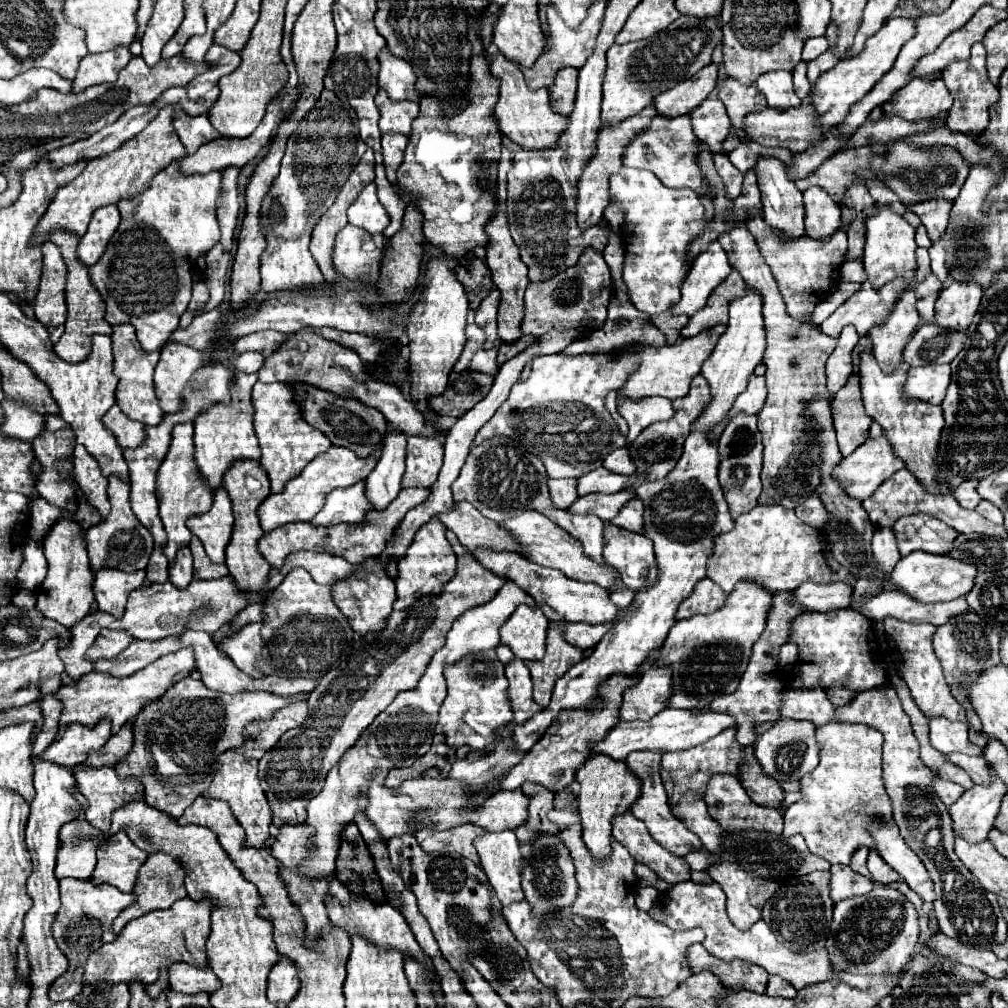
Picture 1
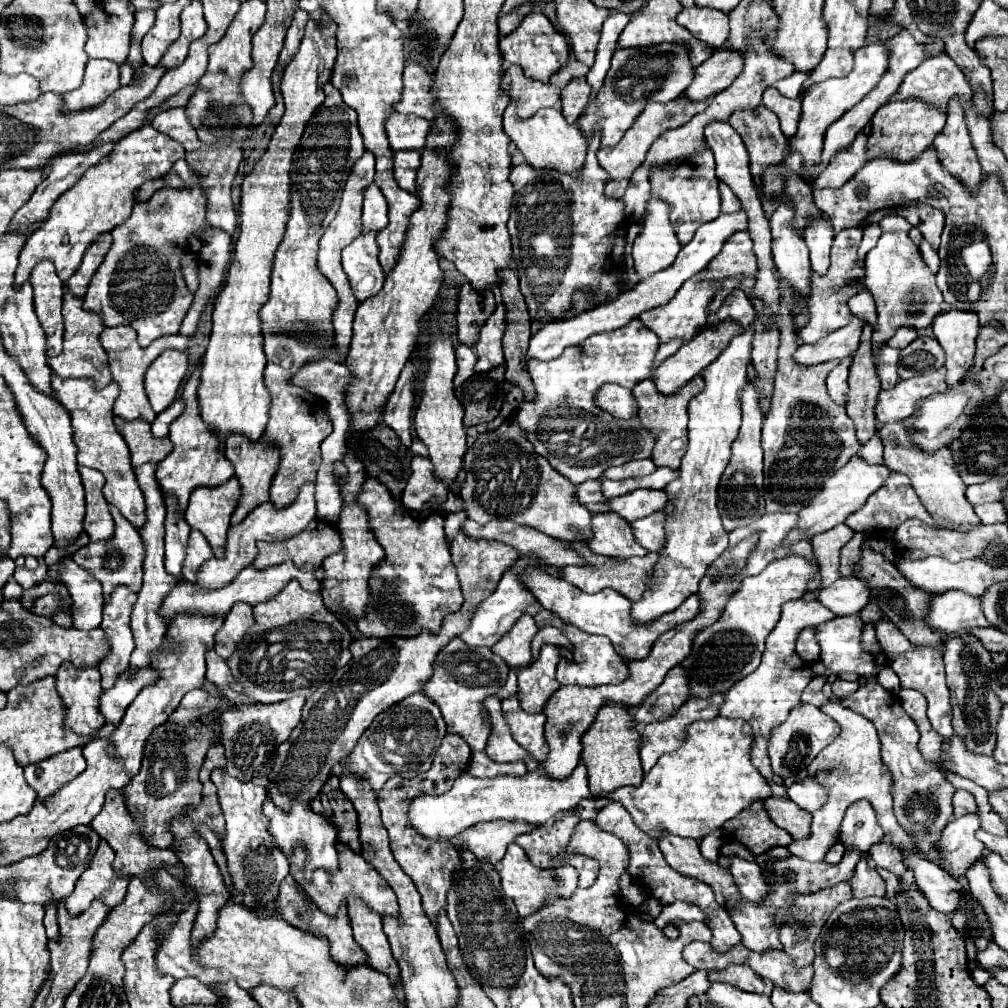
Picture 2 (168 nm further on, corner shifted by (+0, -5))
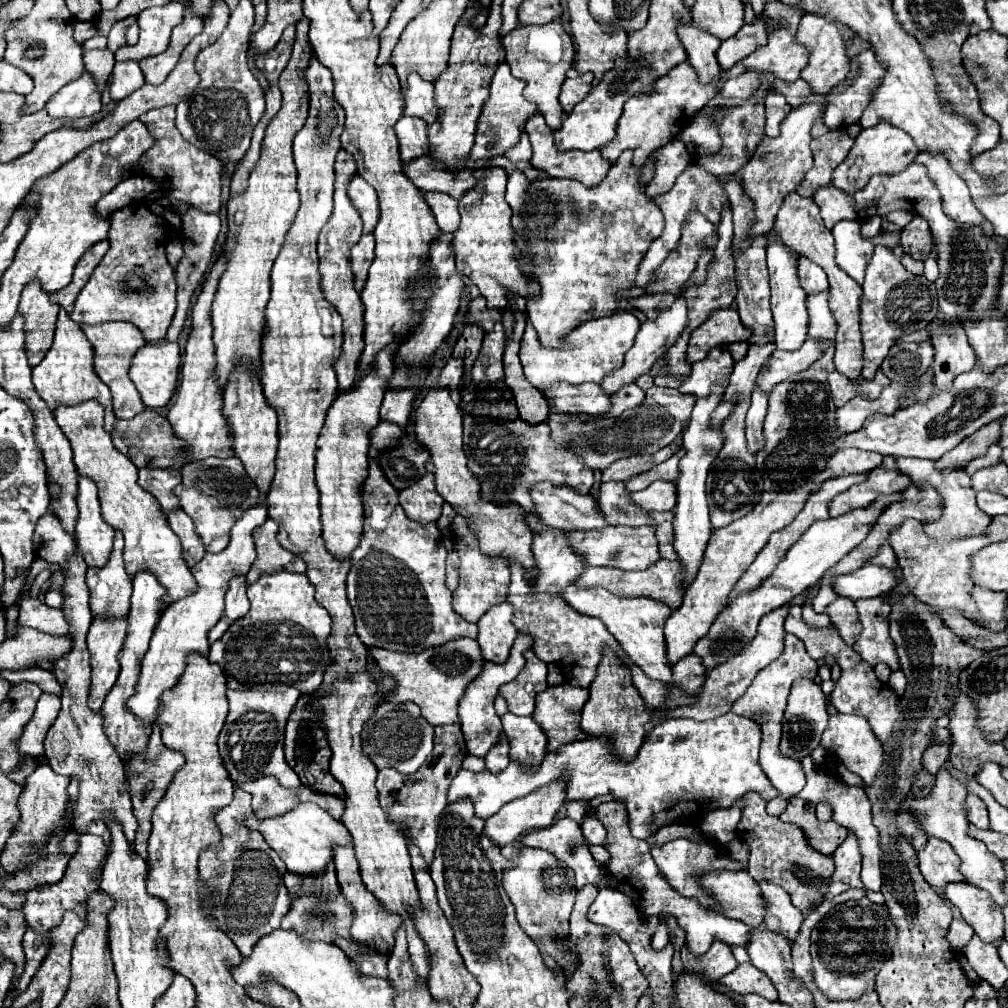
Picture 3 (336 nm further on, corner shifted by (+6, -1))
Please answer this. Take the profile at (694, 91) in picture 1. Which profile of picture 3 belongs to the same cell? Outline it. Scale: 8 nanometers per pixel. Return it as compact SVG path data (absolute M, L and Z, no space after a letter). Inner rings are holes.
M758 18L756 24L744 24L736 32L736 36L724 40L718 50L718 62L722 70L730 70L734 64L752 54L760 44L766 44L766 40L768 40L768 28L764 28L762 18Z

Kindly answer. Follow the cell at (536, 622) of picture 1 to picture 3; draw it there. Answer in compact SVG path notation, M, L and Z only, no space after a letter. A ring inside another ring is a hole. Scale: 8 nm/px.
M508 602L496 604L484 612L478 620L478 644L484 660L504 664L508 660L510 648L518 636L516 628L512 626L512 606Z

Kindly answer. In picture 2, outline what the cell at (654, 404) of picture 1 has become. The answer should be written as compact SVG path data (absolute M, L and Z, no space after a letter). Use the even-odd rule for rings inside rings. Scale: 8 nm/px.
M618 384L602 386L596 396L596 404L602 410L606 410L612 416L622 418L622 420L632 420L638 414L638 402L636 402L634 394L628 388L622 388Z

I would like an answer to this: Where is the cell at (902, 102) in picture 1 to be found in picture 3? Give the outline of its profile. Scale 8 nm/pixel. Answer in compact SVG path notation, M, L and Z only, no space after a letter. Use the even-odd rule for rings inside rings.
M878 124L874 128L862 130L860 136L856 138L852 150L848 152L848 156L844 158L842 164L836 166L836 170L832 172L832 186L852 194L858 192L860 188L864 188L864 184L874 176L874 174L896 174L902 172L908 164L914 162L914 158L918 156L918 148L914 144L914 140L902 132L900 128L894 128L890 124Z

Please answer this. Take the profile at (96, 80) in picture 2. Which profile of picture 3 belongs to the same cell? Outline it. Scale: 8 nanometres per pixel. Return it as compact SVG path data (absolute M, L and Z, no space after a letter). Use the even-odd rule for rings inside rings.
M84 72L78 80L66 84L46 104L46 112L52 118L70 118L70 120L94 116L96 112L100 112L100 108L102 108L100 94L96 92L94 80L88 72Z

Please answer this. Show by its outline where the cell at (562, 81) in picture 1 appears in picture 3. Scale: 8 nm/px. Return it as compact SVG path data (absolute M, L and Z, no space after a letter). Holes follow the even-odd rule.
M592 72L580 74L576 78L566 78L562 84L562 92L560 92L560 104L564 108L566 114L572 112L572 108L584 100L584 96L588 96L588 92L592 90Z

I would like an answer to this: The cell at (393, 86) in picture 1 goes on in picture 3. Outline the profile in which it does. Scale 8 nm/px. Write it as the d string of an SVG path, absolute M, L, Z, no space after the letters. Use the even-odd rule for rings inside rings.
M418 74L408 76L408 88L404 90L404 116L422 118L426 124L432 124L432 116L436 116L436 100L432 92L432 82L422 80Z

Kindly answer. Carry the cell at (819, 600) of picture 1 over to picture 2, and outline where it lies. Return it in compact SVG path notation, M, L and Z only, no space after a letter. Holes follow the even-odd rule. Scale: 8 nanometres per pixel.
M850 576L850 578L838 578L830 588L822 588L816 594L816 600L832 610L836 616L850 616L858 614L870 598L870 590L866 582Z

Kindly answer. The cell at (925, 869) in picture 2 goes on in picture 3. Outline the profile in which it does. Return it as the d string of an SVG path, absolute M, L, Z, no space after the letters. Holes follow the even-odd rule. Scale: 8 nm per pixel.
M948 884L944 896L984 942L1004 938L1004 914L992 908L992 896L972 884Z

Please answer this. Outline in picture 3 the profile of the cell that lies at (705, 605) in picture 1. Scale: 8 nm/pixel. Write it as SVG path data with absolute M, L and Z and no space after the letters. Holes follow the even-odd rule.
M568 586L562 592L562 596L574 610L586 616L600 618L608 628L608 632L620 642L628 658L638 668L642 668L642 672L648 678L656 678L656 680L664 680L666 684L672 684L672 664L668 664L666 644L664 644L664 622L668 620L672 610L666 604L652 598L620 598L604 588L582 590L576 586Z

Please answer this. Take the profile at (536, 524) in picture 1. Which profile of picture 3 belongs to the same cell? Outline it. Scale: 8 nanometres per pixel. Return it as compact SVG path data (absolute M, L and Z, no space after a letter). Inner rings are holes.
M658 560L656 564L652 564L650 568L642 570L642 572L626 572L626 570L618 570L618 568L586 568L582 572L582 576L576 580L578 588L604 588L608 592L616 592L618 596L644 596L644 598L652 598L652 600L660 600L664 604L668 604L672 610L676 610L682 604L682 596L684 592L680 592L680 572L684 572L684 568L680 568L680 562L670 562L670 560Z

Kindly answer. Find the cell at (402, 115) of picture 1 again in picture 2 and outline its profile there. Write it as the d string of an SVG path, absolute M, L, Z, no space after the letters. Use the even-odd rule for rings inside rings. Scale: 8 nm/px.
M392 112L386 120L386 134L392 150L422 150L428 130L430 122L414 114Z

